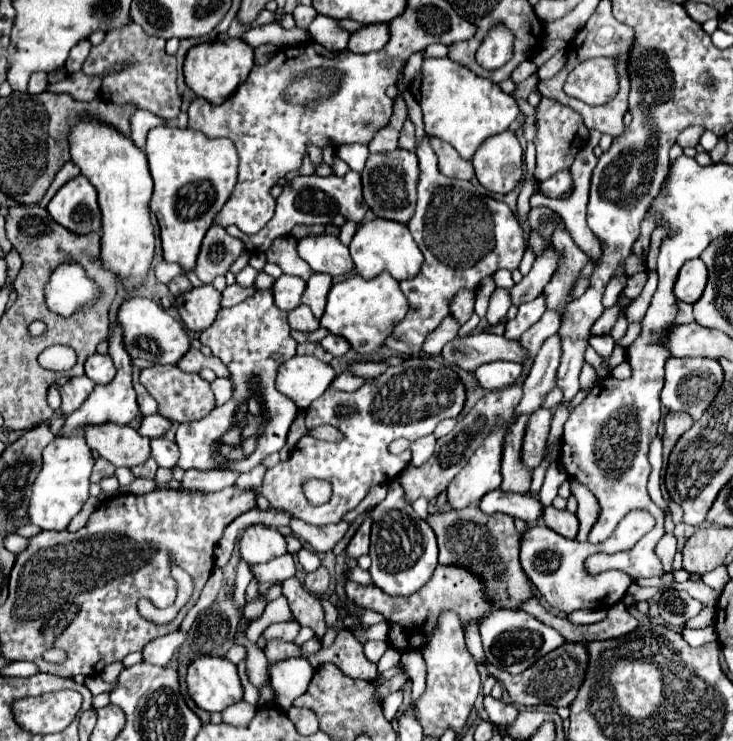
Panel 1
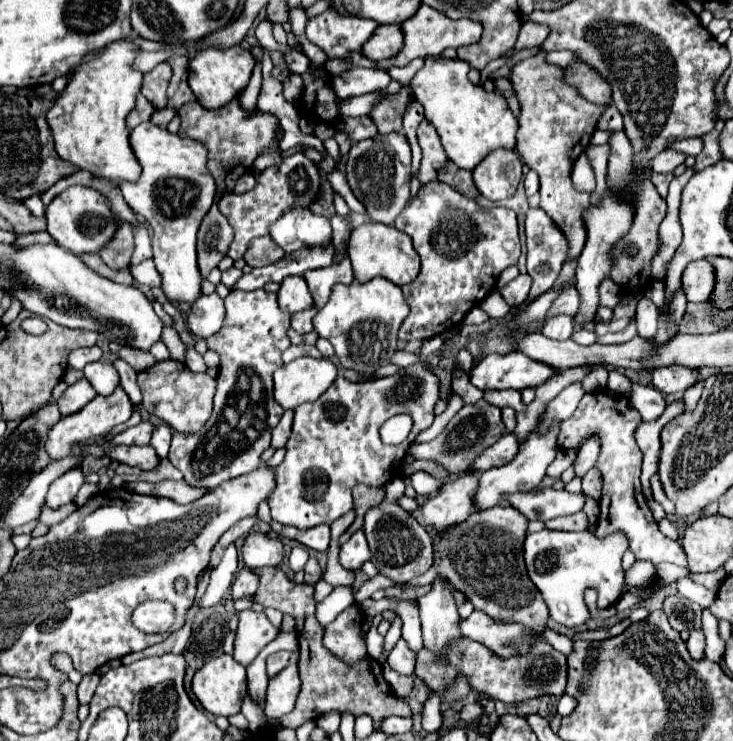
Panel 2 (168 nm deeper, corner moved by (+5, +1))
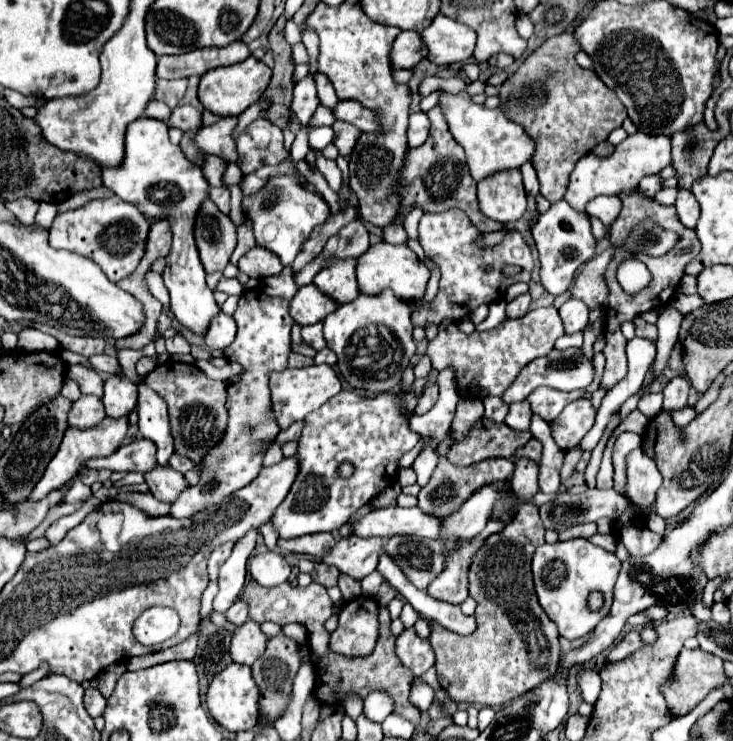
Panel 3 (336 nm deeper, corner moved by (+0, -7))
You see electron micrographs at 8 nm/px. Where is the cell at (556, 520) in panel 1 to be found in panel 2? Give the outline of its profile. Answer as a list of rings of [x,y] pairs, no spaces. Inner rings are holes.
[[[574,513],[574,515],[552,519],[546,523],[546,527],[556,531],[584,531],[588,527],[588,517],[584,513]]]

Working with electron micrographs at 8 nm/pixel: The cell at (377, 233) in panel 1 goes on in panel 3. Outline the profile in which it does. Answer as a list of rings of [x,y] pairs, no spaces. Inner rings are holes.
[[[379,241],[371,245],[357,259],[357,281],[359,281],[359,291],[365,295],[377,295],[383,289],[391,289],[403,301],[415,301],[425,295],[425,287],[429,281],[429,269],[405,243],[391,245],[387,241]]]

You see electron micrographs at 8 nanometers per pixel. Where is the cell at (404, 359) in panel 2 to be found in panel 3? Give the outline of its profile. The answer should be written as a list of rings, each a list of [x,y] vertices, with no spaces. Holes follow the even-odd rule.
[[[537,307],[531,309],[525,317],[509,319],[497,325],[491,331],[473,331],[465,335],[457,329],[457,325],[445,325],[439,329],[435,341],[429,341],[425,355],[431,359],[433,369],[441,371],[445,367],[453,367],[459,393],[463,397],[479,397],[485,389],[489,395],[503,395],[507,385],[517,377],[517,373],[533,359],[545,357],[555,347],[555,341],[563,335],[559,313],[555,307]]]

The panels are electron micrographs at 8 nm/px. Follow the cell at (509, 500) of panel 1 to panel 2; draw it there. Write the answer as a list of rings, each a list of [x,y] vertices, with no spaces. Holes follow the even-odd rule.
[[[538,487],[536,491],[514,493],[514,495],[506,495],[504,499],[508,501],[508,505],[522,511],[530,521],[538,519],[546,523],[550,519],[582,511],[588,497],[584,493],[568,493],[566,489],[554,491],[554,489]]]

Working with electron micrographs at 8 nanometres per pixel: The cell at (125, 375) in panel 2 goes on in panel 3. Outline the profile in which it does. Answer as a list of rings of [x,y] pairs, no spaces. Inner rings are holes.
[[[97,355],[97,357],[89,357],[89,363],[95,371],[105,371],[105,373],[113,373],[119,375],[121,373],[121,365],[117,361],[117,357],[109,357],[109,355]]]

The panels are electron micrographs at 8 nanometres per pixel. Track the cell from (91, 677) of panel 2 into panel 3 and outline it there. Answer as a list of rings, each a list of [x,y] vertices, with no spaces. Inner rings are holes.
[[[89,687],[85,691],[85,709],[91,717],[99,717],[103,715],[103,709],[105,709],[105,697],[101,695],[99,689],[95,687]]]

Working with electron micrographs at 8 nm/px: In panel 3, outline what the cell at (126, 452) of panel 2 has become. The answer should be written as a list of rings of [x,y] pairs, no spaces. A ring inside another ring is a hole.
[[[157,465],[155,469],[147,471],[145,473],[145,483],[149,485],[151,493],[157,499],[169,501],[169,503],[173,503],[177,499],[177,493],[181,493],[181,489],[187,487],[183,475],[173,471],[171,465]]]

